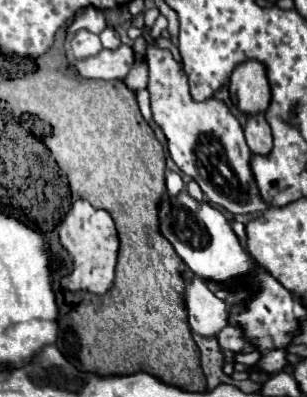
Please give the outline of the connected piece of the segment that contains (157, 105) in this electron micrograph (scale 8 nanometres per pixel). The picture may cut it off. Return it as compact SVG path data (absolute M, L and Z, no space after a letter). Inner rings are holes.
M149 45L147 47L147 63L149 63L149 85L147 85L147 89L151 93L153 119L163 129L163 133L169 141L169 153L171 153L173 161L177 163L177 167L201 185L209 203L221 205L233 215L265 211L269 205L261 199L259 187L257 187L255 177L251 173L251 155L253 153L245 143L243 129L241 129L239 121L233 117L233 113L227 109L227 105L213 99L213 97L203 101L203 103L195 103L191 99L191 93L189 93L189 83L187 83L187 75L183 73L183 65L173 59L171 51L157 49L157 47Z

